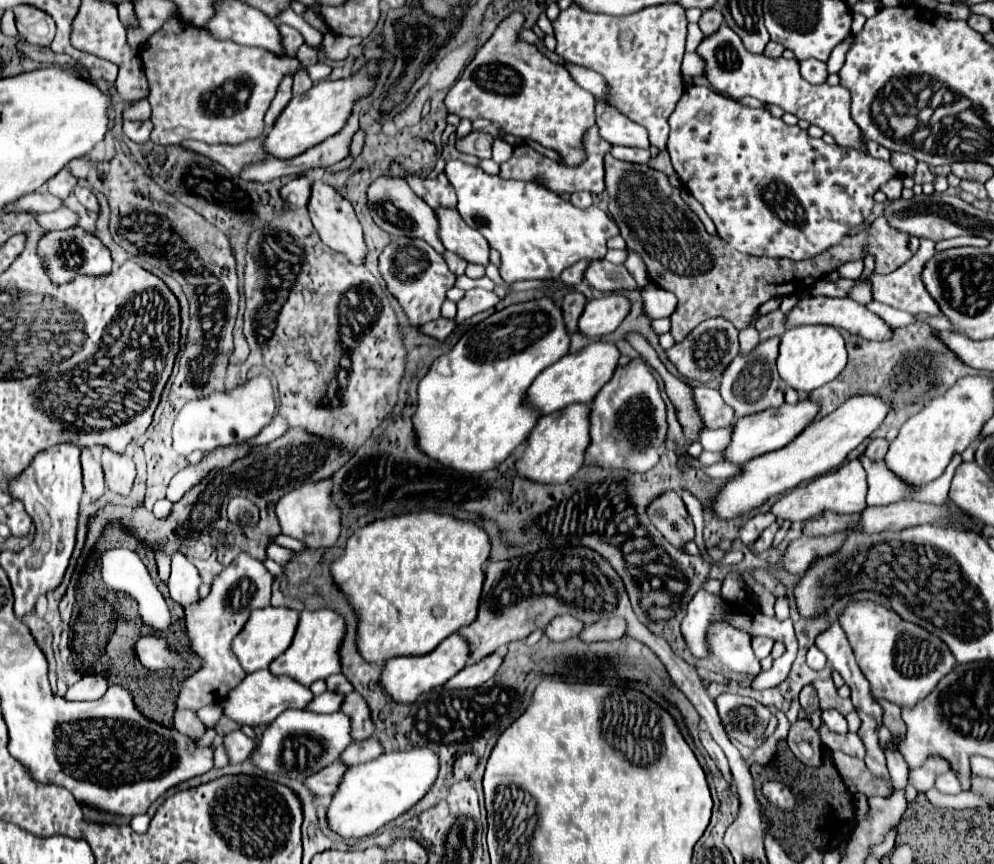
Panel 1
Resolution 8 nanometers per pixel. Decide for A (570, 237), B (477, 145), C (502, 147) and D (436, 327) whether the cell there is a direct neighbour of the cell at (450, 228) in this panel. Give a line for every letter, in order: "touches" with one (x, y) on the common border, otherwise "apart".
A: touches (472, 227)
B: apart
C: apart
D: apart

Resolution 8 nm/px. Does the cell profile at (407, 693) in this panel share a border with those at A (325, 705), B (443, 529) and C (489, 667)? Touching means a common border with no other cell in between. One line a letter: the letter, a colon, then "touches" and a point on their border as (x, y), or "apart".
A: apart
B: touches (421, 654)
C: touches (455, 674)

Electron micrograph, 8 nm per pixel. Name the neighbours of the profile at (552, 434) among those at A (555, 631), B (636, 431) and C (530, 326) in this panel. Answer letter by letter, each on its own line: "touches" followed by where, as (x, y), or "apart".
A: apart
B: touches (588, 434)
C: touches (530, 430)

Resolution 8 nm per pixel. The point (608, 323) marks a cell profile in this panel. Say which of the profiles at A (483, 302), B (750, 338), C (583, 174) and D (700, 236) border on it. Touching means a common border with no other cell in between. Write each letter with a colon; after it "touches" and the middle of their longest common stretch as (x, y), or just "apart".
A: apart
B: apart
C: apart
D: apart

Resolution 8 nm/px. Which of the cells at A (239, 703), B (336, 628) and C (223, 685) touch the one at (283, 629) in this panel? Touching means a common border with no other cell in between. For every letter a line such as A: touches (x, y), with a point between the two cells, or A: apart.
A: touches (258, 669)
B: touches (291, 640)
C: touches (238, 633)

